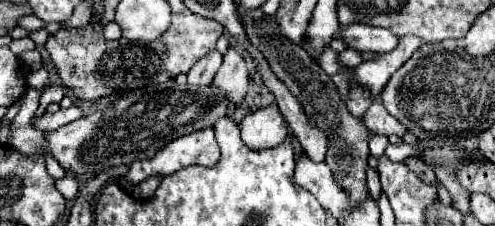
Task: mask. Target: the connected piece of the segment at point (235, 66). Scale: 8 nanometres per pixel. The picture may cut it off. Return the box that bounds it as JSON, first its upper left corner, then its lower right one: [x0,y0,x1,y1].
[212,48,248,110]

